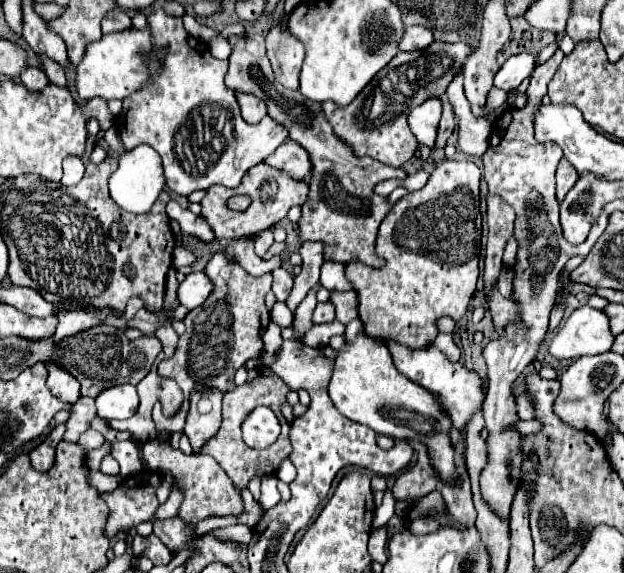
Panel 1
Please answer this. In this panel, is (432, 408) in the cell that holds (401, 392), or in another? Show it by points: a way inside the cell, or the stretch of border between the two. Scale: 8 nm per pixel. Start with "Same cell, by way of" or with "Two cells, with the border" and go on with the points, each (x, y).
Same cell, by way of (416, 404)

